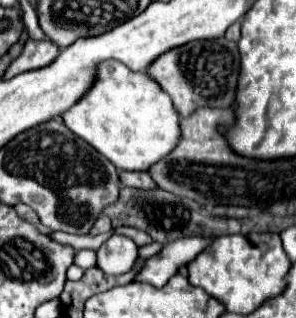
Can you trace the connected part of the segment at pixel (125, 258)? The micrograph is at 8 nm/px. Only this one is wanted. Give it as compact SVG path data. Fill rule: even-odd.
M125 235L109 237L97 251L97 267L109 275L123 275L131 271L137 261L139 247Z

